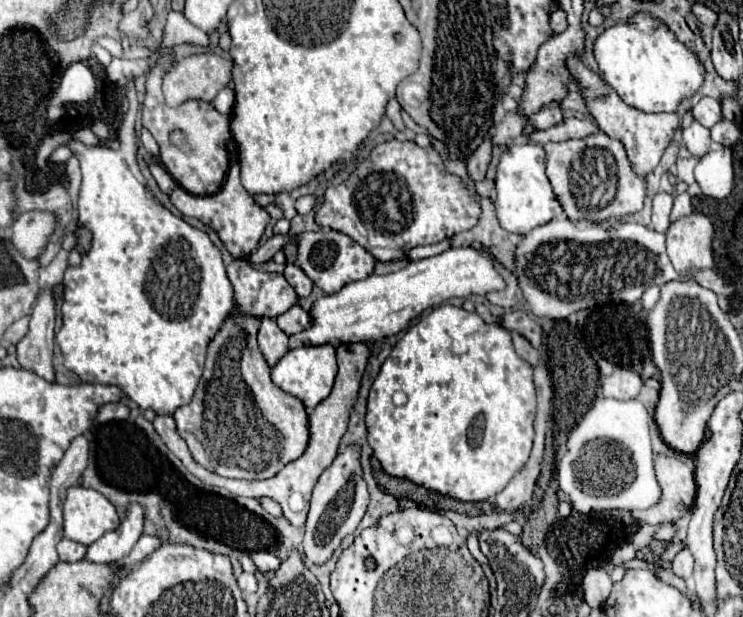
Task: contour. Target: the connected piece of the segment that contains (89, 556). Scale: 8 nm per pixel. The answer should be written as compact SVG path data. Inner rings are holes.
M131 504L127 508L127 516L115 532L103 534L99 540L87 546L85 560L95 564L115 564L125 558L131 548L137 544L143 530L143 508L139 504Z

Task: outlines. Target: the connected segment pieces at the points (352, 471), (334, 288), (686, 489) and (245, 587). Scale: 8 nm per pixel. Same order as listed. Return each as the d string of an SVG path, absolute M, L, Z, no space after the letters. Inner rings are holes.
M349 446L321 474L319 482L313 488L311 508L307 514L305 538L303 538L303 552L311 564L325 564L331 558L331 554L341 546L343 538L355 532L367 510L367 502L369 502L369 494L361 476L359 450L355 446Z
M335 230L303 232L303 234L295 234L295 236L275 234L251 256L253 262L267 262L269 260L269 242L283 242L283 244L285 242L297 242L297 246L299 246L299 268L313 280L313 284L317 284L327 294L339 292L347 282L367 278L375 266L375 260L371 258L371 254L367 254L367 250L363 250L357 242L351 242L351 238L347 238L345 234L339 234Z
M659 454L655 458L655 476L663 496L653 508L639 512L639 522L675 522L691 510L691 502L695 500L695 474L687 464L683 464L675 456Z
M243 572L243 574L237 578L237 584L239 584L241 592L255 592L255 590L257 590L257 580L255 580L253 574L245 574L245 572Z

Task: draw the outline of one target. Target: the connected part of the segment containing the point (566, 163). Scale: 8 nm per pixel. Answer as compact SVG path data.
M599 132L585 140L547 142L547 176L565 216L571 222L589 220L595 224L617 224L623 216L641 212L647 196L645 178L637 176L619 140Z

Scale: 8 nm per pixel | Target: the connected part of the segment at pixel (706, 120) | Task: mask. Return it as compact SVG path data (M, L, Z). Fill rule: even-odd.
M701 98L701 100L691 108L691 114L693 114L693 118L695 118L699 124L711 128L711 126L715 126L715 124L721 120L721 104L719 104L719 100L715 100L715 98Z

